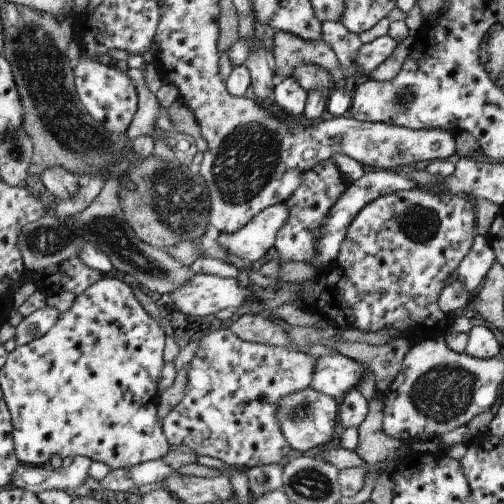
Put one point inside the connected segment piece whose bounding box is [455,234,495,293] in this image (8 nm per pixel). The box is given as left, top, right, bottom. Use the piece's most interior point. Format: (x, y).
(473, 267)

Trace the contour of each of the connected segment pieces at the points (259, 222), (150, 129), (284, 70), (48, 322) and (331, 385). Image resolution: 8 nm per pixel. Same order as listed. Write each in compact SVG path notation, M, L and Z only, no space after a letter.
M279 203L266 208L240 231L221 233L216 241L229 253L252 263L261 260L276 246L278 232L290 220L290 206Z
M144 68L128 69L128 75L136 84L138 90L138 109L132 123L129 124L125 137L132 142L134 138L144 134L153 134L155 131L155 120L159 112L159 102L155 93L147 88Z
M277 31L272 56L276 85L291 76L297 65L317 65L330 74L332 88L351 88L342 76L342 68L334 50L322 40L312 43L294 34Z
M47 305L25 317L17 326L15 344L20 347L45 336L57 324L61 313L55 306Z
M341 354L316 358L314 376L310 384L317 392L341 399L366 374L366 367Z

